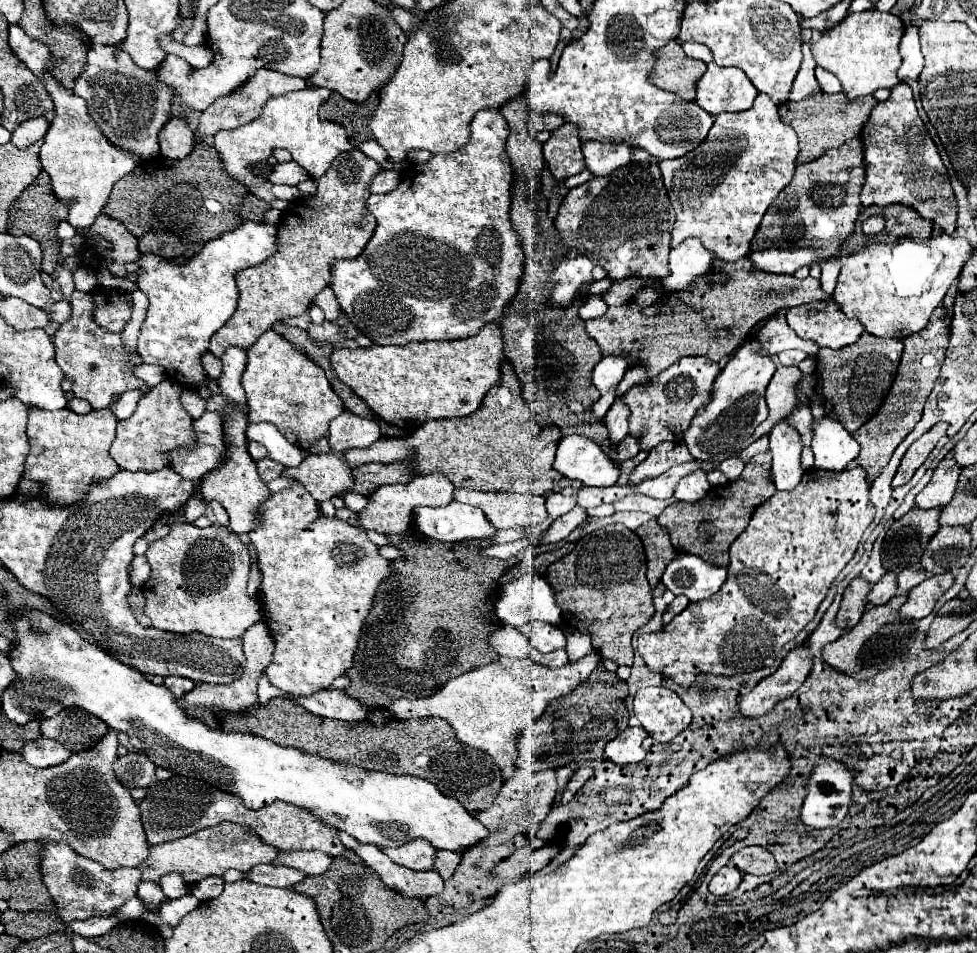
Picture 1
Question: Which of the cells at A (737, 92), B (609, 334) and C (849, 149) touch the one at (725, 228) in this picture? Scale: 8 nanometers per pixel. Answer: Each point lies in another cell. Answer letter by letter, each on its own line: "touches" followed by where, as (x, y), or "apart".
A: touches (739, 111)
B: touches (732, 261)
C: touches (769, 207)

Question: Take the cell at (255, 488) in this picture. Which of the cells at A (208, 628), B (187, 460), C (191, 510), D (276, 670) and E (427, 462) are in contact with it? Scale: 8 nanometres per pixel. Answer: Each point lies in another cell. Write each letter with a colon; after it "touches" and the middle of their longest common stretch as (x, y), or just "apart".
A: touches (233, 531)
B: touches (225, 454)
C: touches (201, 493)
D: touches (259, 511)
E: apart

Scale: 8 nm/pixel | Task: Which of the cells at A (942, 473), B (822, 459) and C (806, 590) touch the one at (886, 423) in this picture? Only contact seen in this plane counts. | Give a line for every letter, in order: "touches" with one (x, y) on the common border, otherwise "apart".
A: apart
B: touches (859, 450)
C: touches (862, 471)

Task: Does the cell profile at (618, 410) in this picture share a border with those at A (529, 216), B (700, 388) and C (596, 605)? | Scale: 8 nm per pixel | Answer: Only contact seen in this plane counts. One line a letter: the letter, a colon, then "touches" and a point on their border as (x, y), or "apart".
A: touches (608, 432)
B: touches (629, 411)
C: apart

